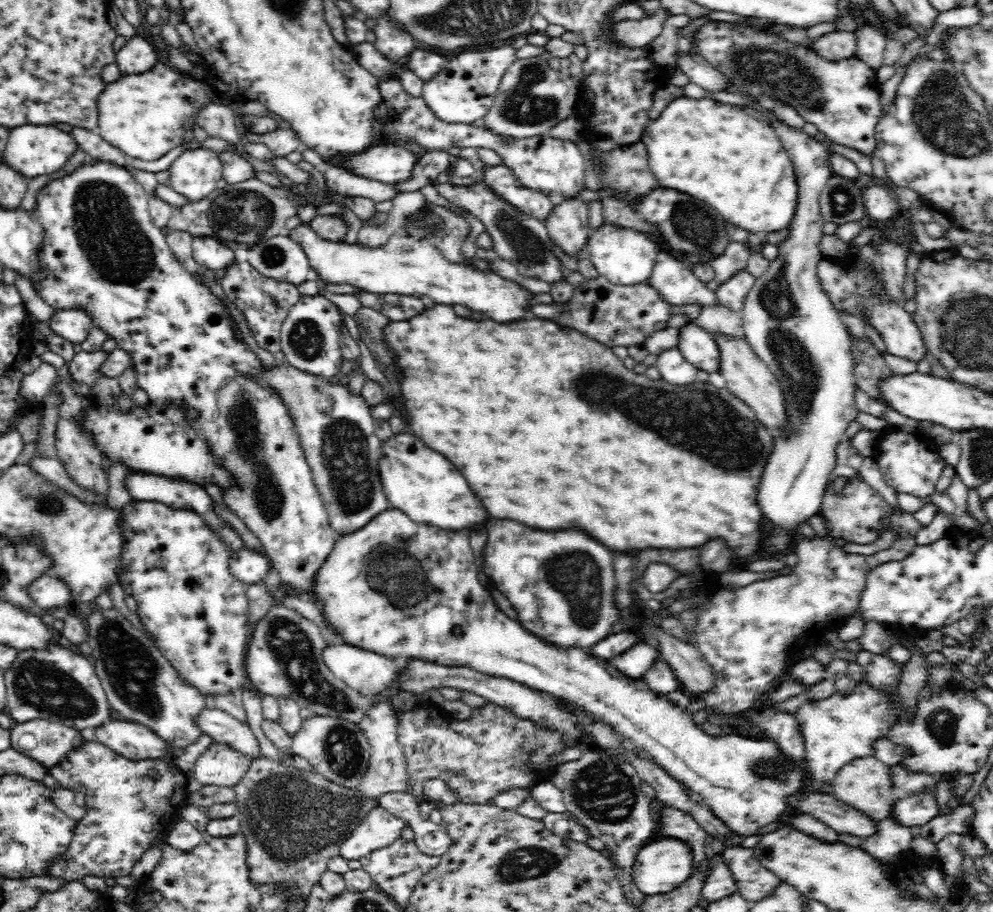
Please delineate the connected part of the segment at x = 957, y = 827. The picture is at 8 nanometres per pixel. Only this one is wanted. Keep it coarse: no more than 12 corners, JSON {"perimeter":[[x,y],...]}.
{"perimeter":[[952,806],[920,826],[922,838],[938,844],[948,834],[970,834],[974,808]]}

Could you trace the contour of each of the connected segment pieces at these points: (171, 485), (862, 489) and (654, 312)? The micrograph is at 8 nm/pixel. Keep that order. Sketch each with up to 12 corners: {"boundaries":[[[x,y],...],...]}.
{"boundaries":[[[128,470],[132,502],[198,512],[232,550],[244,540],[224,528],[212,498],[190,480]],[[864,478],[824,492],[826,536],[872,546],[886,532],[916,538],[912,512],[894,510]],[[598,276],[566,304],[570,326],[608,348],[640,346],[672,316],[650,284]]]}

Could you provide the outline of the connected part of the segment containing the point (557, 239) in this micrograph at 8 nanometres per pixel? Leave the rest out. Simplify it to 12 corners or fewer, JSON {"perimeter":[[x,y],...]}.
{"perimeter":[[556,202],[546,218],[554,244],[570,258],[588,250],[588,204]]}

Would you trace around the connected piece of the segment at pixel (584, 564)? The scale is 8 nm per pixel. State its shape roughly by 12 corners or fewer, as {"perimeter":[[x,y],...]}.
{"perimeter":[[488,520],[484,572],[556,648],[612,634],[614,554]]}

